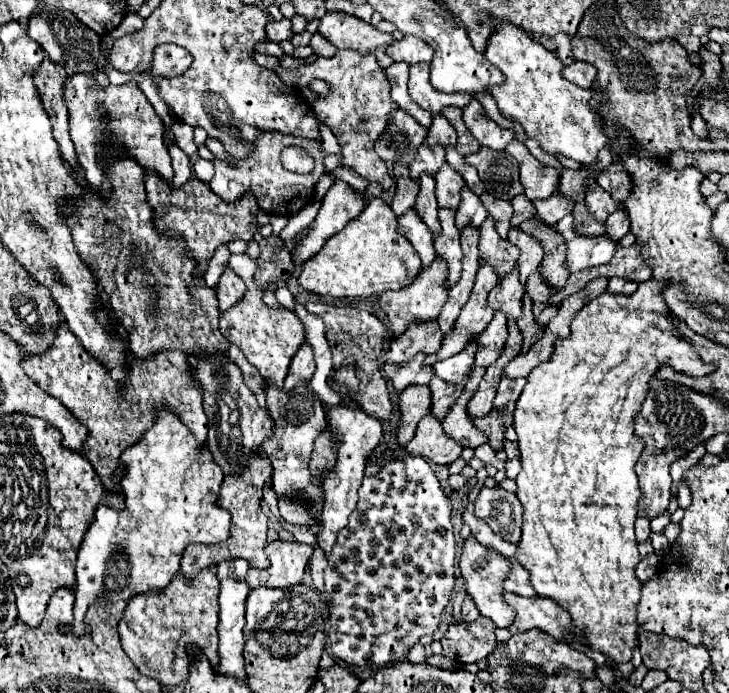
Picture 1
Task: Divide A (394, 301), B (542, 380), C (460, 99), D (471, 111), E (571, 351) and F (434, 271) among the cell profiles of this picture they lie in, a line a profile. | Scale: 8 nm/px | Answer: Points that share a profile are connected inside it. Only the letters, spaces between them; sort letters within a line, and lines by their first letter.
A F
B E
C
D

